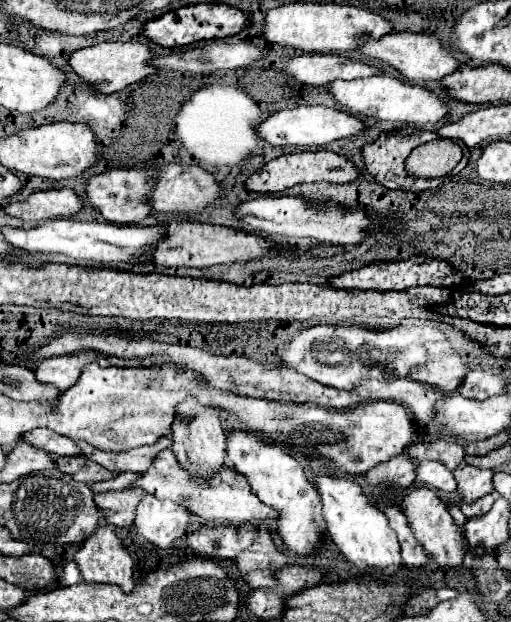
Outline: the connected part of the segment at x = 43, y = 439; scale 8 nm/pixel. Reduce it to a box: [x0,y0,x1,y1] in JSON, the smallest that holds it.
[24,429,80,455]

